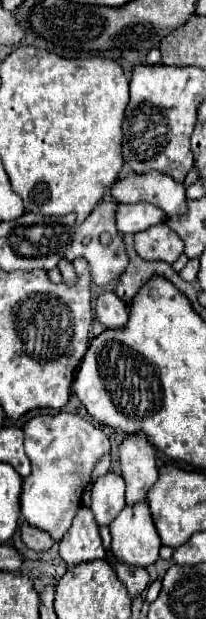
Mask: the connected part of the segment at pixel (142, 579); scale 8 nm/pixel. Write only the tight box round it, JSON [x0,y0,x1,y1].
[115,560,149,598]

